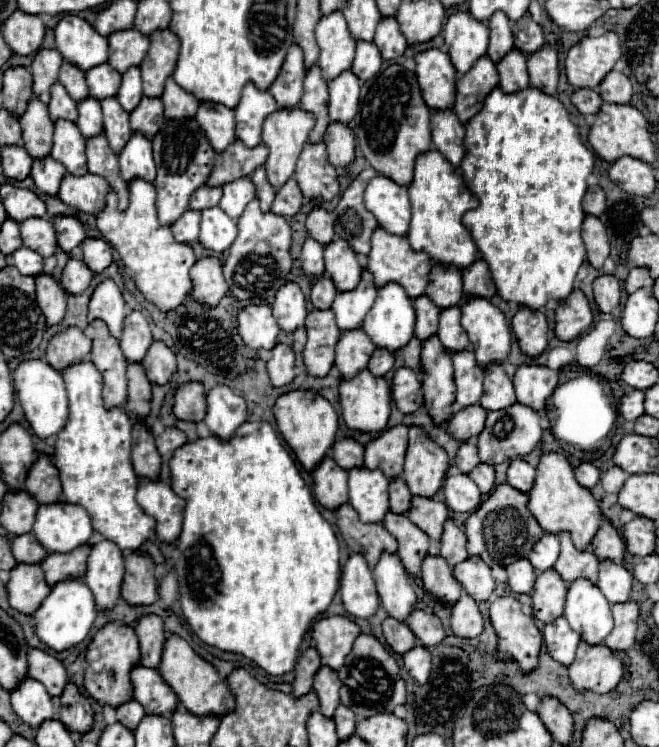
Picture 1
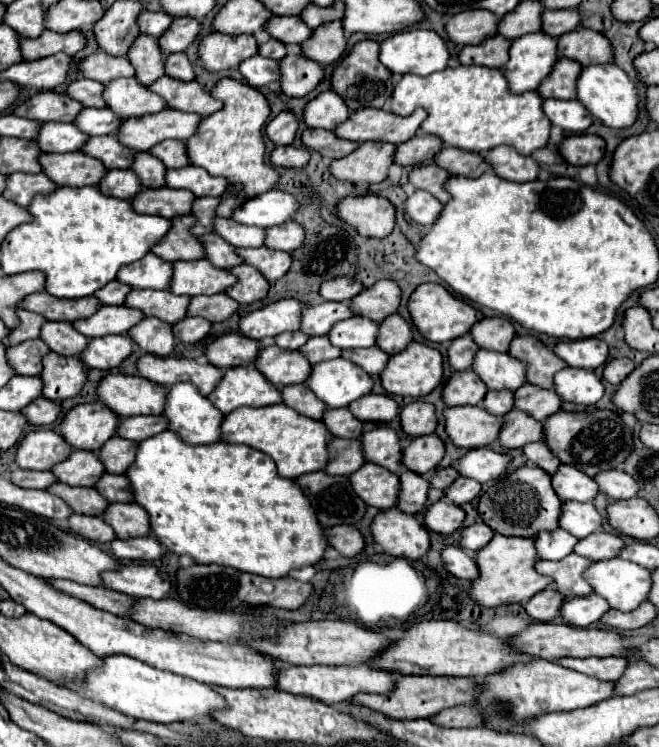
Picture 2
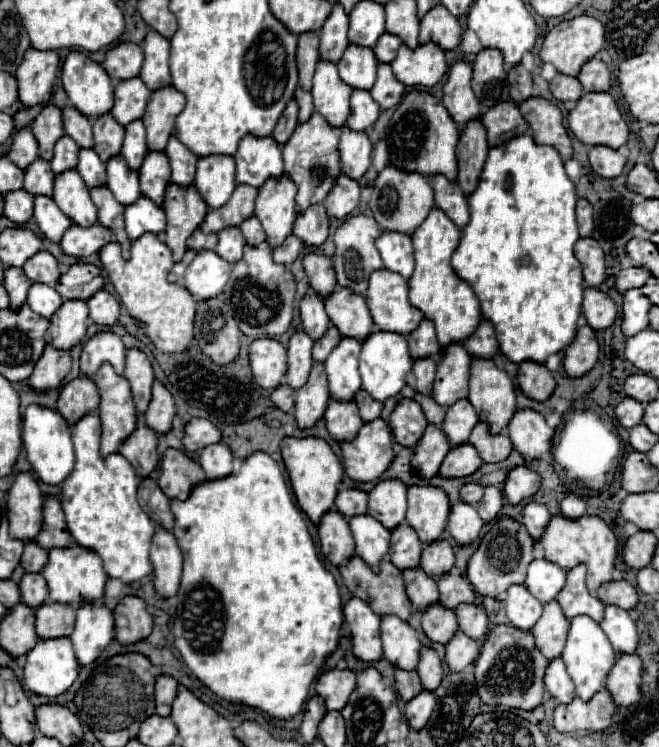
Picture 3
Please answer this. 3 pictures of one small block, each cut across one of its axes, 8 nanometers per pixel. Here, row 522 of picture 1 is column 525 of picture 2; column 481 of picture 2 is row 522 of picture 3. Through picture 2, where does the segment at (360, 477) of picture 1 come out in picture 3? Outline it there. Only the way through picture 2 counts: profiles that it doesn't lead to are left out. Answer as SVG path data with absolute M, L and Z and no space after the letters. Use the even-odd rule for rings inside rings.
M370 514L350 518L350 530L354 534L356 554L372 566L374 572L380 572L380 564L390 550L390 532Z

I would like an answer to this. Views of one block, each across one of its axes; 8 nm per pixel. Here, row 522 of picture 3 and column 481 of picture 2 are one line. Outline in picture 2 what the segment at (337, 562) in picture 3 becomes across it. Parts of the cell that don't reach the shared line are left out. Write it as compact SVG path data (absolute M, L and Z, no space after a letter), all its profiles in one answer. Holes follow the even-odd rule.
M482 318L470 328L468 334L480 348L496 352L508 352L508 346L516 336L508 318Z

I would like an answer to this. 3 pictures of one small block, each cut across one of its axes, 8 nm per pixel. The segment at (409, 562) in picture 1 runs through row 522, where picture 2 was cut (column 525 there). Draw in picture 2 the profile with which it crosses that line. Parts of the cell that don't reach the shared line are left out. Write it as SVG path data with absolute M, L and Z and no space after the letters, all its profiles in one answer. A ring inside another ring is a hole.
M524 384L514 392L514 406L538 422L544 422L548 416L560 410L562 400L552 390L544 390L532 384Z

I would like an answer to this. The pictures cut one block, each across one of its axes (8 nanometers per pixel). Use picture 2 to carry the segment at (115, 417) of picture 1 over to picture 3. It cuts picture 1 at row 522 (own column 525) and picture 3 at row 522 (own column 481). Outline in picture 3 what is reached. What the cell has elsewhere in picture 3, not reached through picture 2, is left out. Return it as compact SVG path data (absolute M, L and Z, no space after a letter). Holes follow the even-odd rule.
M90 412L72 428L76 464L74 464L74 472L62 484L62 510L66 514L68 532L74 538L74 542L80 544L82 548L94 550L102 558L102 566L108 578L118 578L124 584L132 584L152 574L150 544L156 532L156 524L148 518L148 514L138 504L138 476L134 468L128 464L128 460L124 460L122 454L112 454L106 460L100 458L100 426L102 424L100 424L98 412Z

